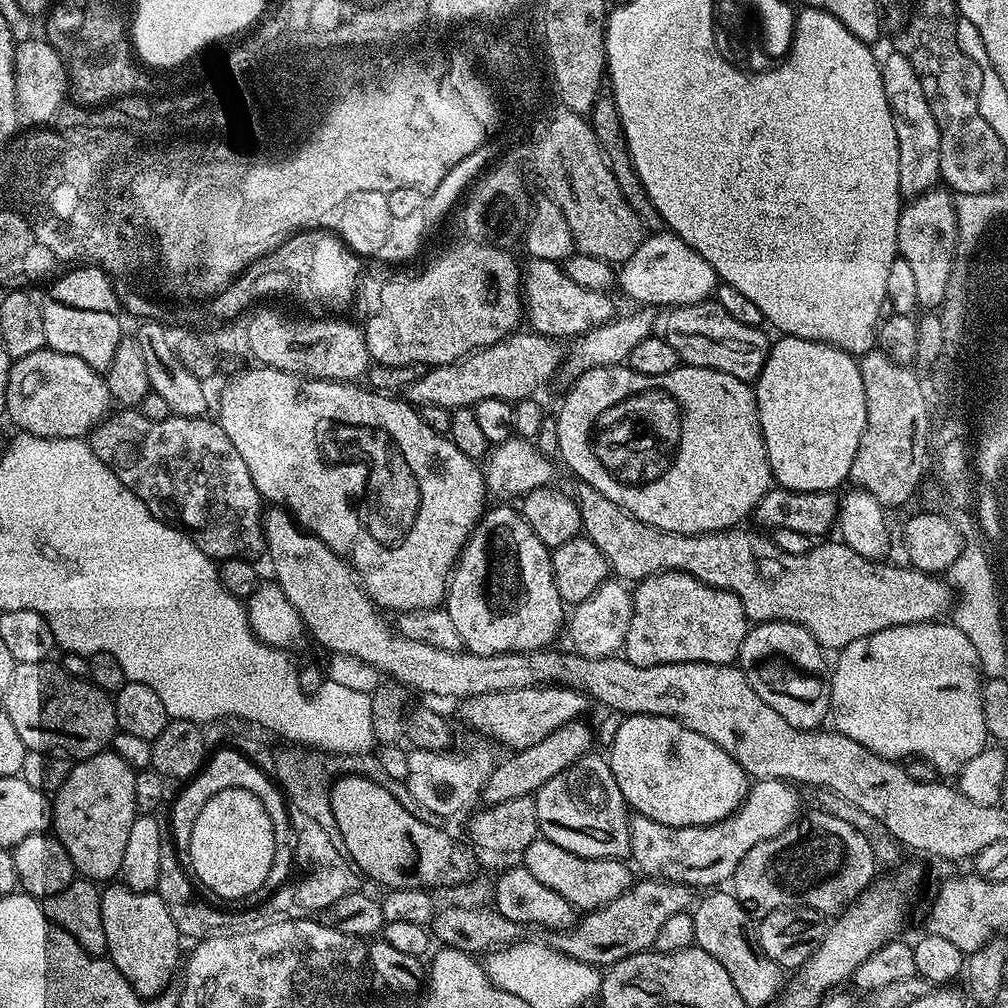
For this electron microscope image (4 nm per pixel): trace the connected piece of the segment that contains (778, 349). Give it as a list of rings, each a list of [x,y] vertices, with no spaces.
[[[781,335],[779,339],[780,341],[777,344],[775,341],[769,347],[768,361],[764,364],[764,368],[760,371],[760,375],[754,384],[756,409],[760,415],[760,429],[764,435],[764,445],[770,462],[772,479],[779,487],[789,488],[795,492],[832,492],[843,480],[847,481],[851,477],[854,454],[858,454],[858,446],[862,442],[862,434],[866,430],[868,411],[866,410],[866,390],[862,382],[860,365],[857,357],[851,356],[849,352],[844,352],[841,348],[833,348],[830,344],[821,344],[815,340],[803,340],[797,336]]]

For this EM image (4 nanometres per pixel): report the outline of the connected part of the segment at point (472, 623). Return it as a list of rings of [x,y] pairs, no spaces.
[[[489,507],[472,536],[460,551],[460,559],[448,581],[446,609],[467,651],[475,656],[498,656],[502,652],[539,652],[560,632],[566,620],[566,605],[560,599],[552,573],[552,553],[534,534],[523,515],[512,508]]]

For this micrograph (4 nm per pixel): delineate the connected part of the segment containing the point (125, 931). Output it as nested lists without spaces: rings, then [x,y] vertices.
[[[120,882],[103,889],[100,905],[102,926],[106,926],[107,959],[142,998],[160,995],[171,985],[168,983],[175,972],[177,975],[182,960],[182,937],[178,926],[174,926],[174,918],[170,918],[170,910],[166,910],[162,898],[155,892],[135,892]]]

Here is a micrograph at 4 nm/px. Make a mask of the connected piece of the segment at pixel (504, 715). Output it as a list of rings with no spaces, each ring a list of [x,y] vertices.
[[[541,686],[539,688],[519,688],[516,692],[487,692],[481,696],[469,696],[468,724],[484,736],[501,740],[508,750],[529,748],[542,738],[554,734],[571,720],[579,720],[585,714],[590,700],[583,691],[563,686]]]

